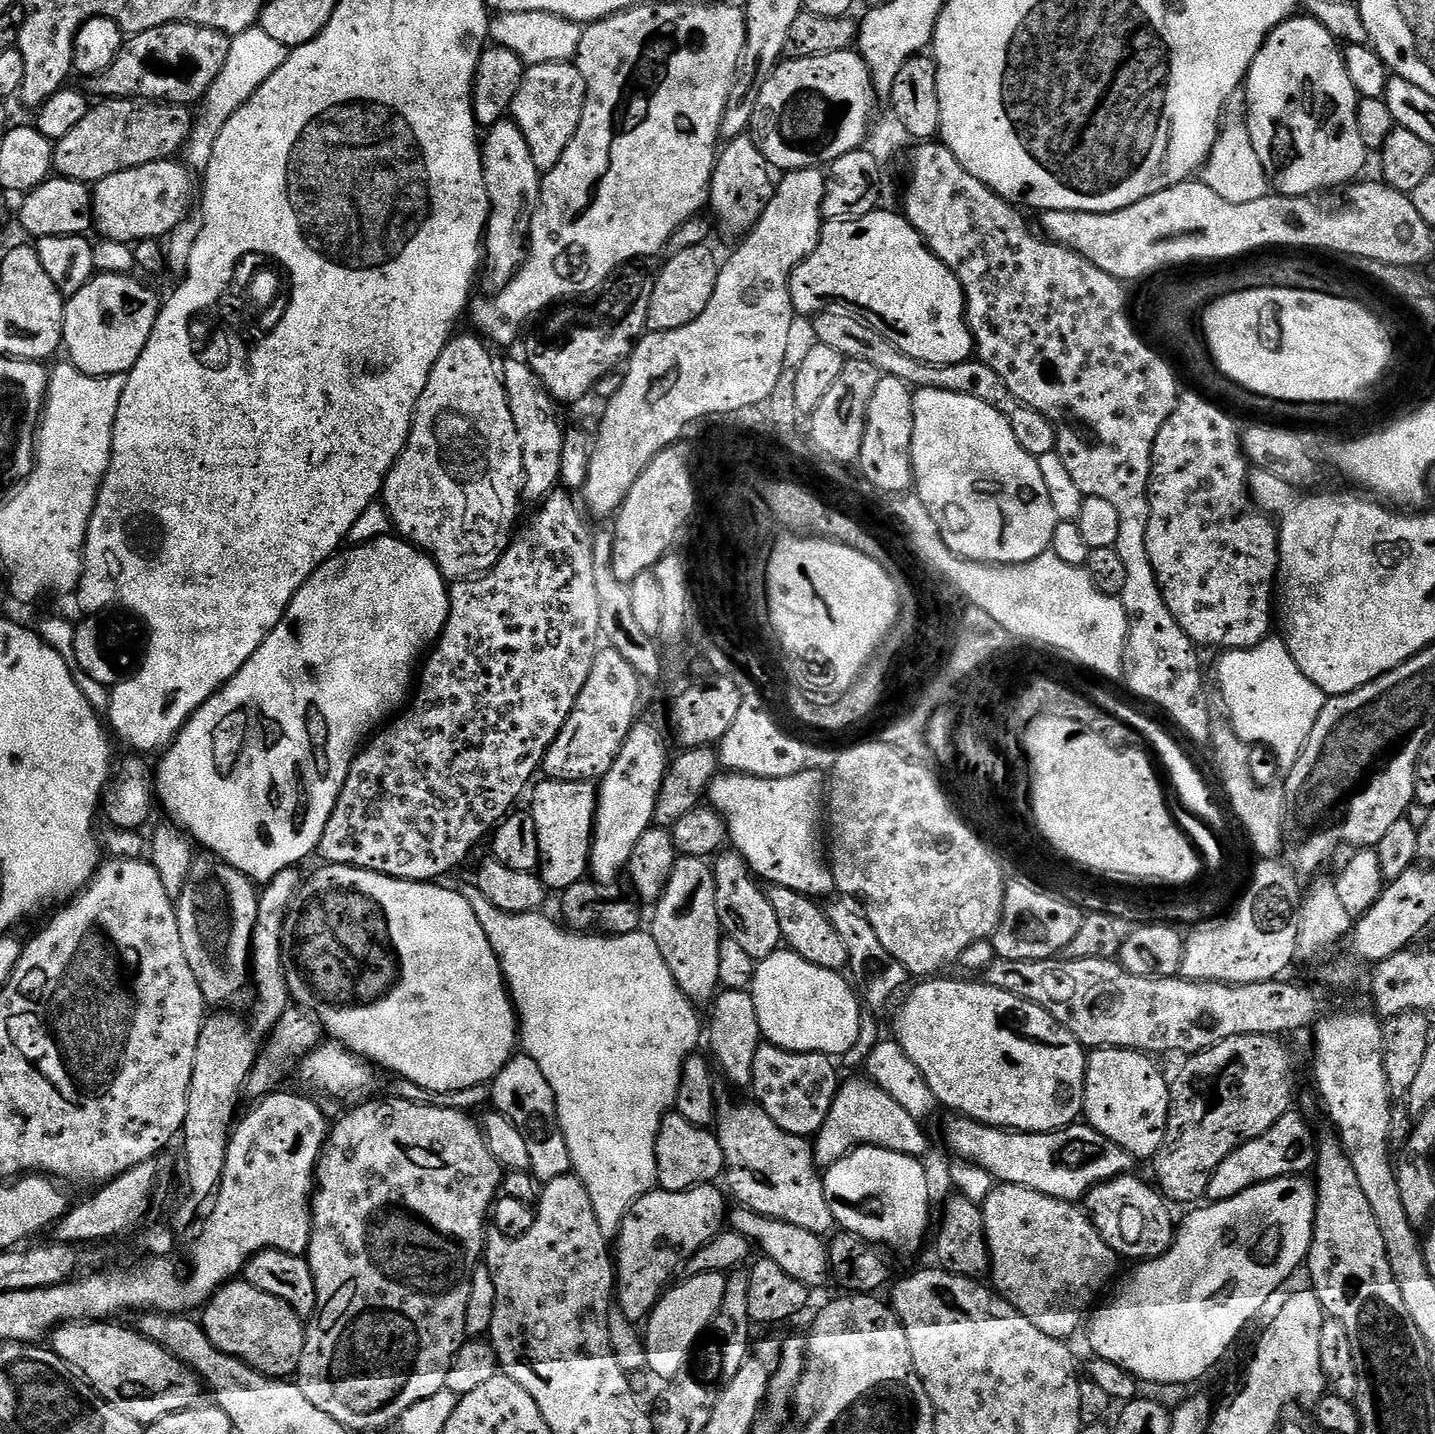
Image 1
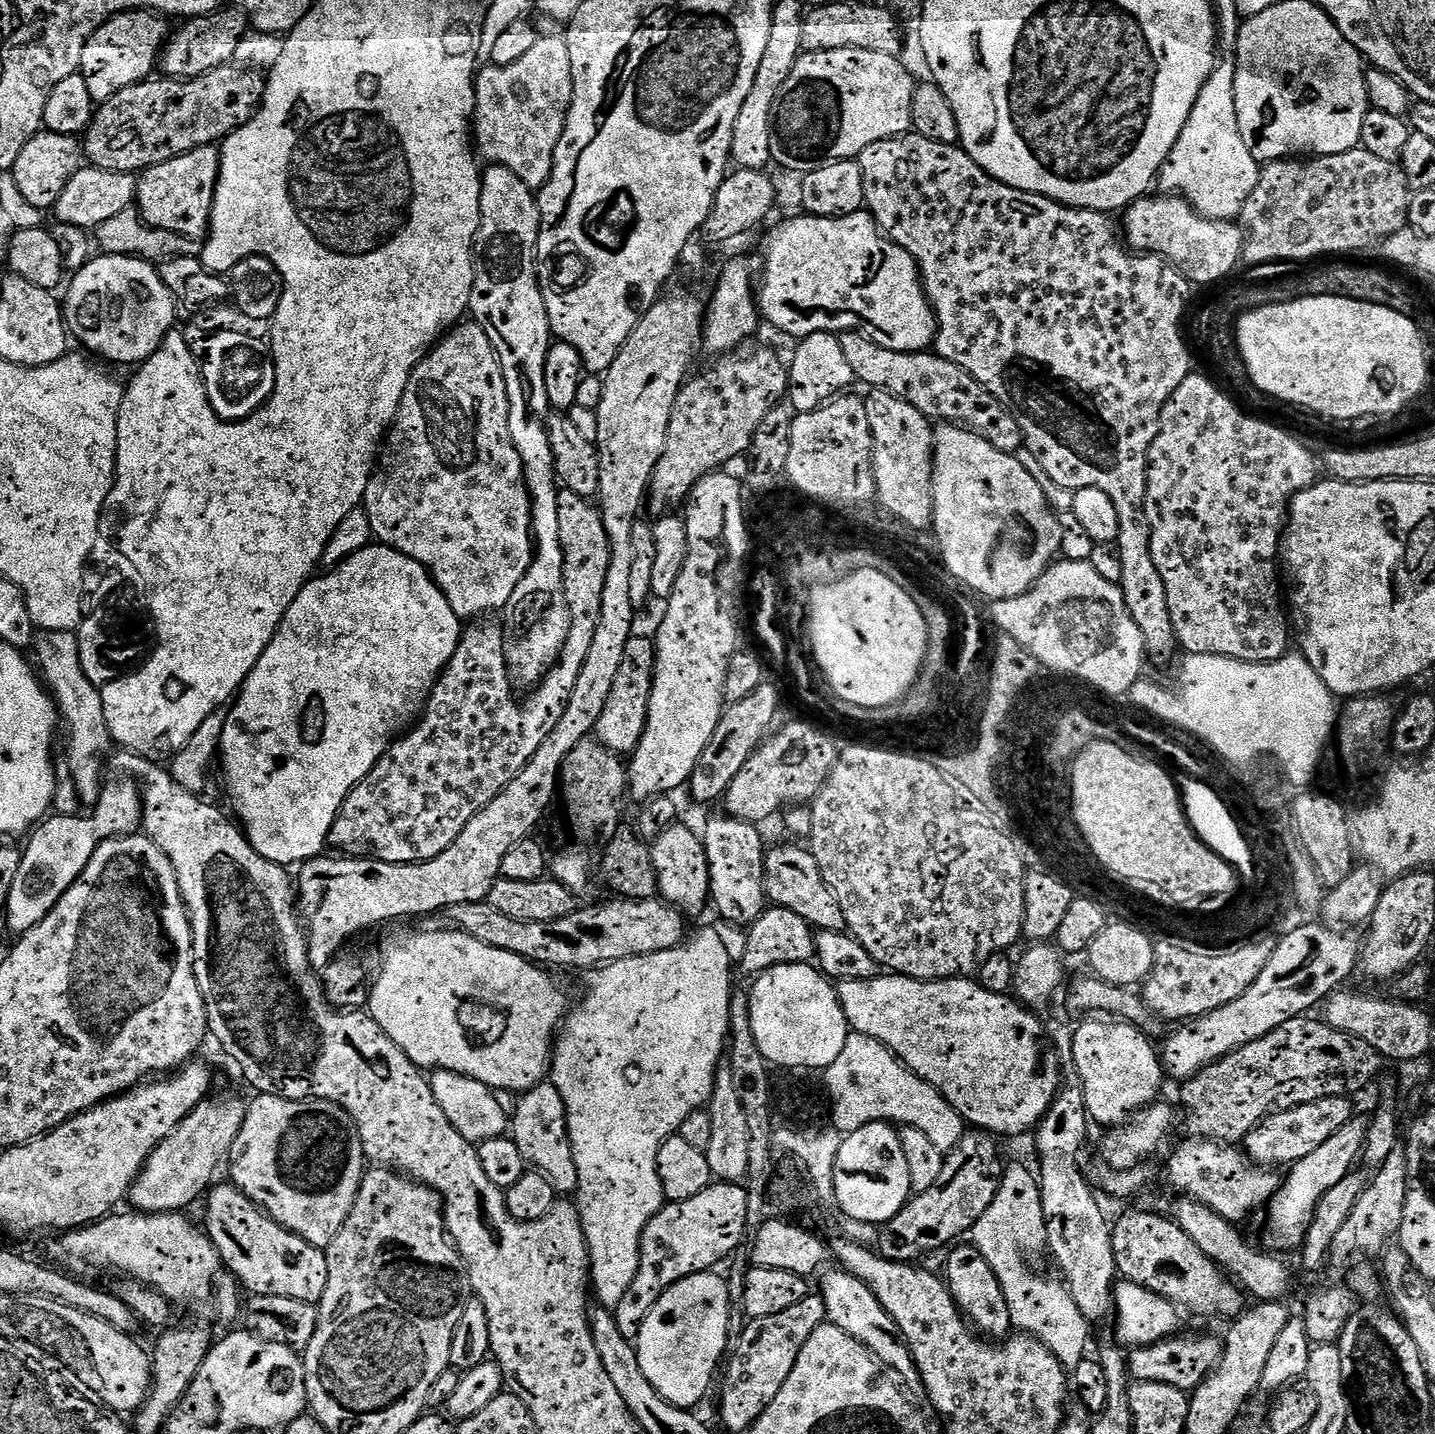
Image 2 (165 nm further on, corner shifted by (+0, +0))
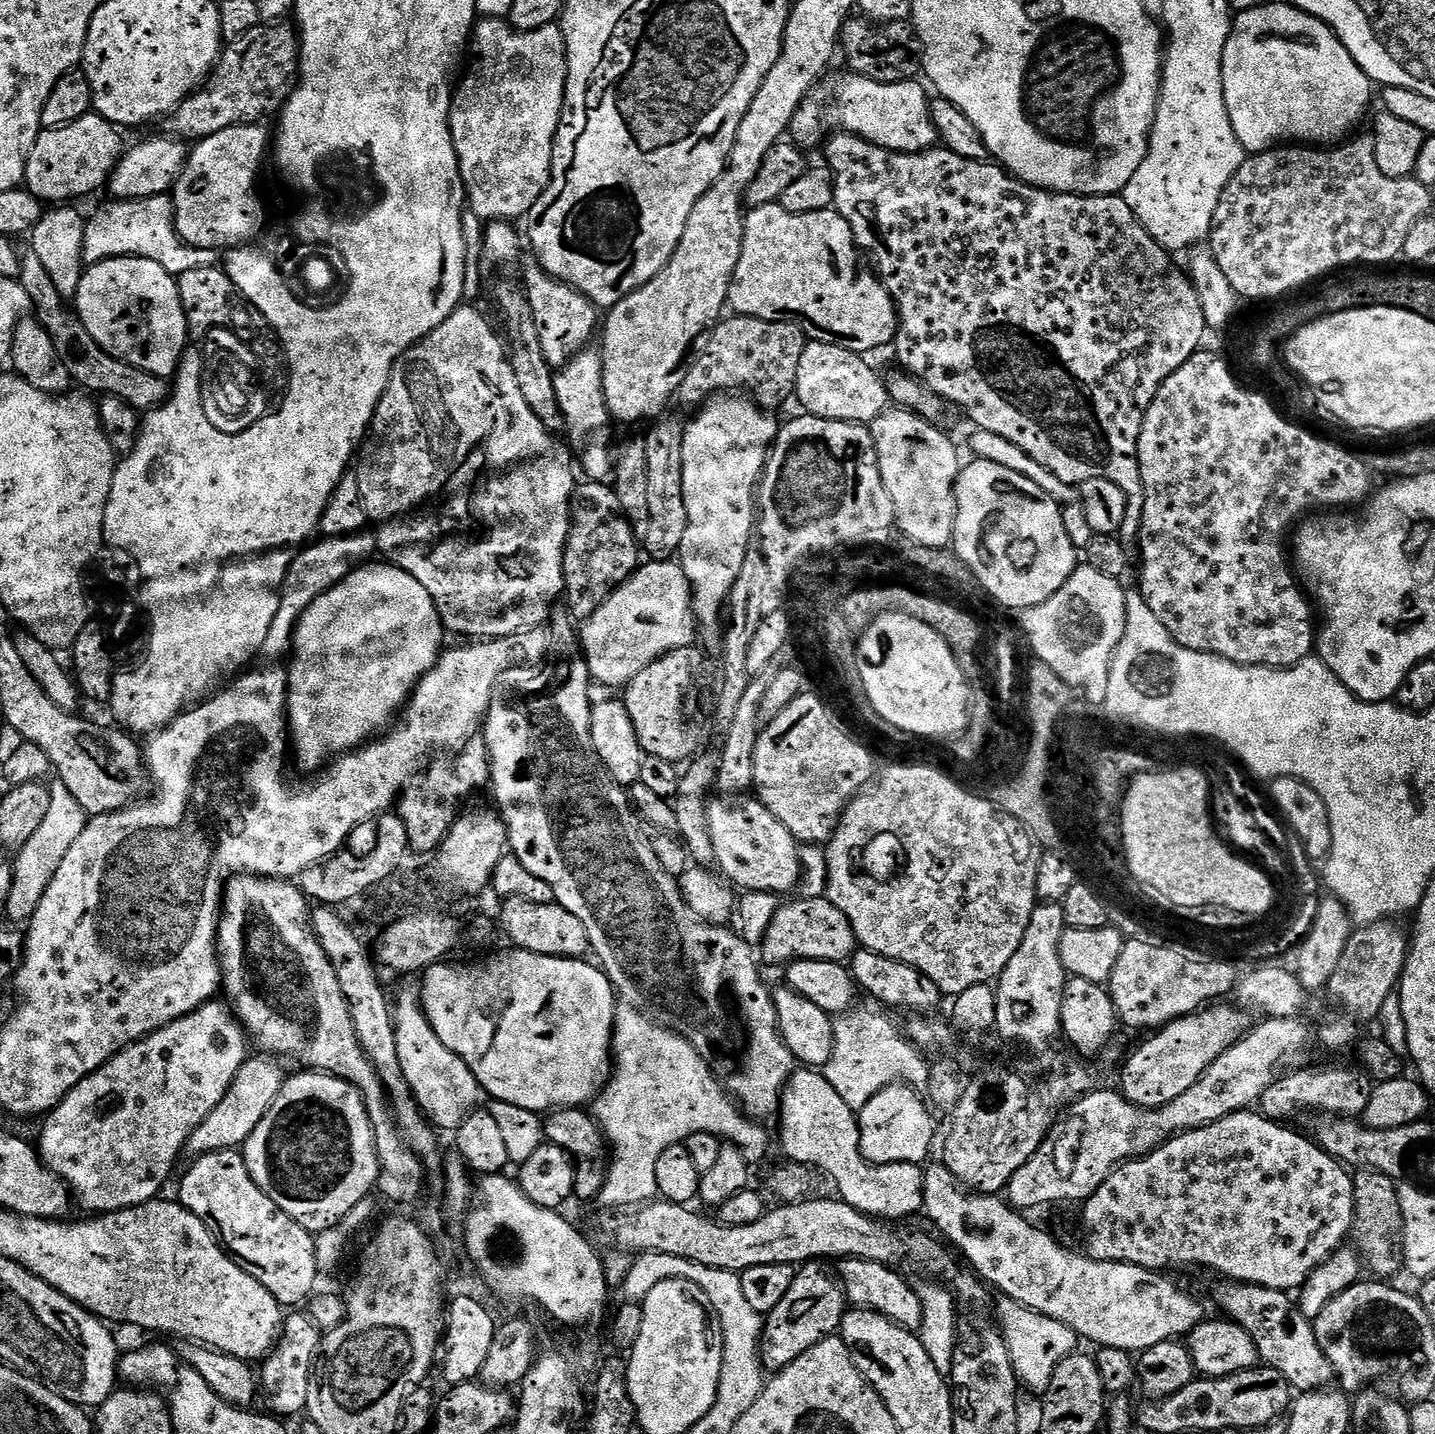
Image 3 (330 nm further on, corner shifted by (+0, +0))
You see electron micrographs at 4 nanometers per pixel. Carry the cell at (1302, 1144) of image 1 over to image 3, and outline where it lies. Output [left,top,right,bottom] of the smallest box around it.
[1258,1068,1374,1122]

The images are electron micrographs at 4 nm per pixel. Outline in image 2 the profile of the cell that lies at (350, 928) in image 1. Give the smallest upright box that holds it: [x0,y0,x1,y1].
[367,930,570,1094]

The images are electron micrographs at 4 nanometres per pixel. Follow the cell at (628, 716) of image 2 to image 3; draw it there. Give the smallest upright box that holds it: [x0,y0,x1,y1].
[622,646,704,765]

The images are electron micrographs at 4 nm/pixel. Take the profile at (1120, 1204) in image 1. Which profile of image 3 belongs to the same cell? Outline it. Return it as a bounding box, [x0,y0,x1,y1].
[1216,1282,1334,1393]

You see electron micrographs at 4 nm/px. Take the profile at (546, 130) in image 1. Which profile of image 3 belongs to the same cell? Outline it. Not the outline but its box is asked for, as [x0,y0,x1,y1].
[448,19,568,222]

